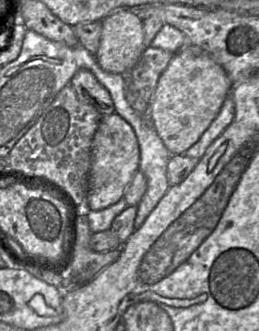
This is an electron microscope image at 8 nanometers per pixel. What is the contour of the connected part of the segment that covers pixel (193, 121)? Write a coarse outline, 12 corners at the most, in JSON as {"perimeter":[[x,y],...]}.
{"perimeter":[[186,44],[160,75],[149,120],[171,155],[218,115],[232,82]]}

